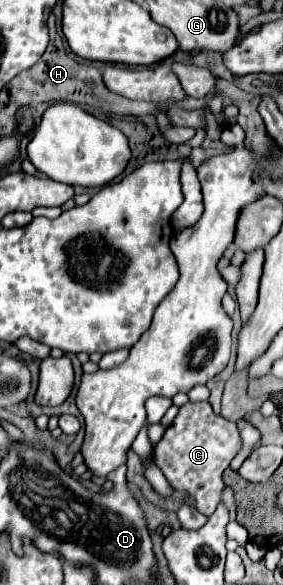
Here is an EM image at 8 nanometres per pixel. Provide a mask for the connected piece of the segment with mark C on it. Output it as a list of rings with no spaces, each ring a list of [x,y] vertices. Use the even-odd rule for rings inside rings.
[[[186,402],[174,422],[166,428],[162,440],[154,448],[156,466],[178,492],[194,498],[194,508],[210,516],[222,500],[224,470],[242,448],[242,438],[236,426],[214,426],[214,414],[206,414],[206,402]]]

